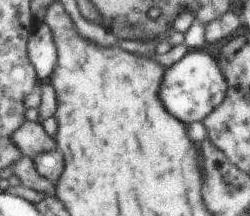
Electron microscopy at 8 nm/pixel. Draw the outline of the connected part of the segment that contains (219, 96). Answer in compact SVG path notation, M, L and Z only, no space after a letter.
M189 50L178 61L168 66L159 85L159 99L168 113L187 125L202 121L207 113L223 101L225 89L225 79L216 61L204 51Z

